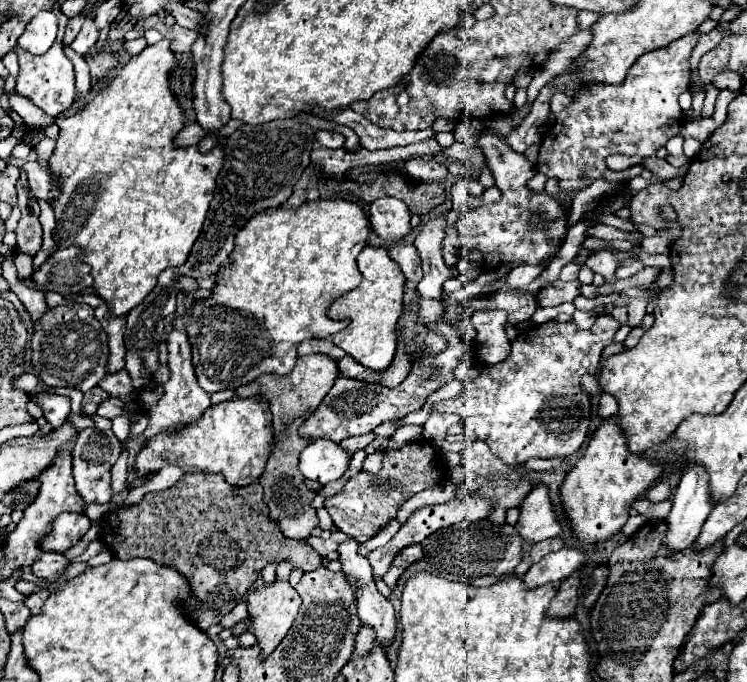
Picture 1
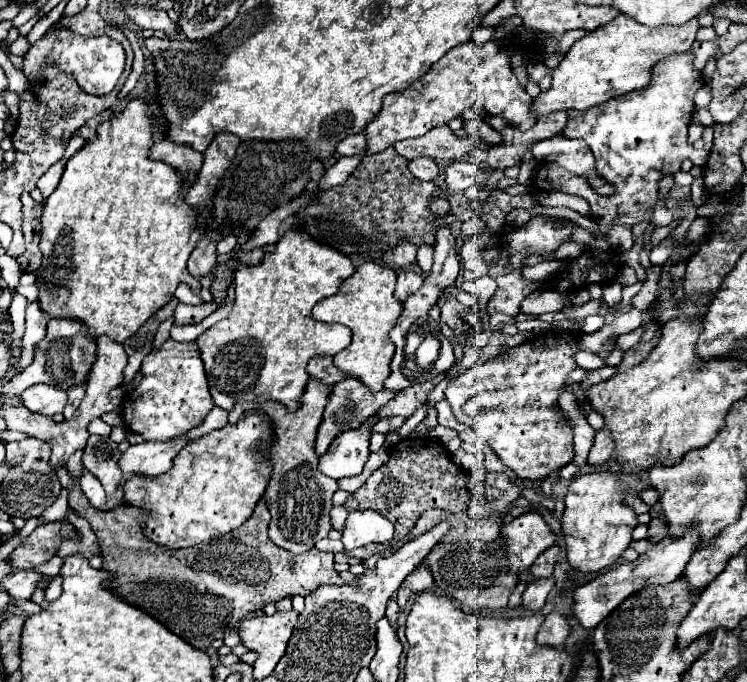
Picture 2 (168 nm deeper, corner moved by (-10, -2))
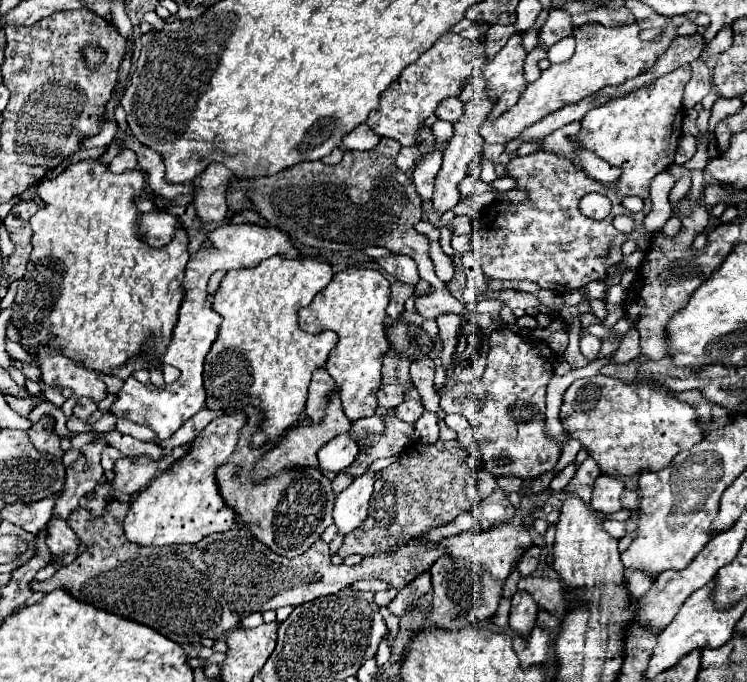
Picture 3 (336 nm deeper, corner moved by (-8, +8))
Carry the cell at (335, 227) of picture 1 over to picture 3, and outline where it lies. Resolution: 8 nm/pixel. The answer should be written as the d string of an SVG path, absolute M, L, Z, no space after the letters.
M270 257L254 269L226 273L214 293L212 309L222 317L218 337L204 363L206 407L228 411L242 405L262 409L260 431L250 439L252 449L276 445L288 429L306 419L304 407L314 369L326 365L338 337L332 331L308 335L298 327L298 309L310 303L332 279L330 263L314 257L288 261Z

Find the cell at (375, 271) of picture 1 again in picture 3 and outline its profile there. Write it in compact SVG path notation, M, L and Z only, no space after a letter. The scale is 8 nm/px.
M350 267L332 277L328 287L324 287L310 305L298 311L300 329L306 333L322 333L334 331L340 341L328 359L326 371L334 379L340 389L340 399L344 407L344 415L350 421L372 417L378 401L376 387L380 385L380 365L384 351L388 349L386 339L386 307L390 301L390 283L388 279L374 269L356 269Z

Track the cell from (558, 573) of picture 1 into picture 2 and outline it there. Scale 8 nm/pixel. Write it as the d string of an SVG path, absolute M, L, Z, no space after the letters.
M554 577L534 579L534 581L528 585L528 589L524 591L524 595L522 595L522 605L528 607L530 611L542 609L552 587L554 587Z

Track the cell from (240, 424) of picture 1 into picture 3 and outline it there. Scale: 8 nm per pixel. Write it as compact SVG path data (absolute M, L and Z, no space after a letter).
M224 415L214 419L192 443L190 453L174 463L162 477L152 481L152 485L134 495L130 503L130 511L124 519L124 537L130 543L138 545L180 545L180 543L198 543L200 539L212 533L224 533L232 529L234 517L232 509L224 509L224 501L220 501L220 493L216 493L216 481L212 481L212 473L216 473L216 465L222 465L236 449L238 429L244 425L244 415Z

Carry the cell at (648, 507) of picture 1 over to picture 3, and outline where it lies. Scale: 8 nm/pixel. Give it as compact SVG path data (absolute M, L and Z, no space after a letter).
M598 475L594 481L594 493L592 493L592 509L612 513L620 511L620 495L624 491L624 481L620 477L612 475Z

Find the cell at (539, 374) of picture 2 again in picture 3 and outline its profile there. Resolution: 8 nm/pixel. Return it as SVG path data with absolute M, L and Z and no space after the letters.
M496 329L490 335L490 351L484 375L480 381L466 383L468 395L460 397L458 403L464 409L460 415L468 419L472 429L476 431L476 443L482 451L482 469L492 477L520 477L520 479L536 479L542 473L550 471L560 457L560 445L550 441L544 435L544 411L546 411L546 385L554 375L556 355L544 341L528 341L512 333L510 329Z

